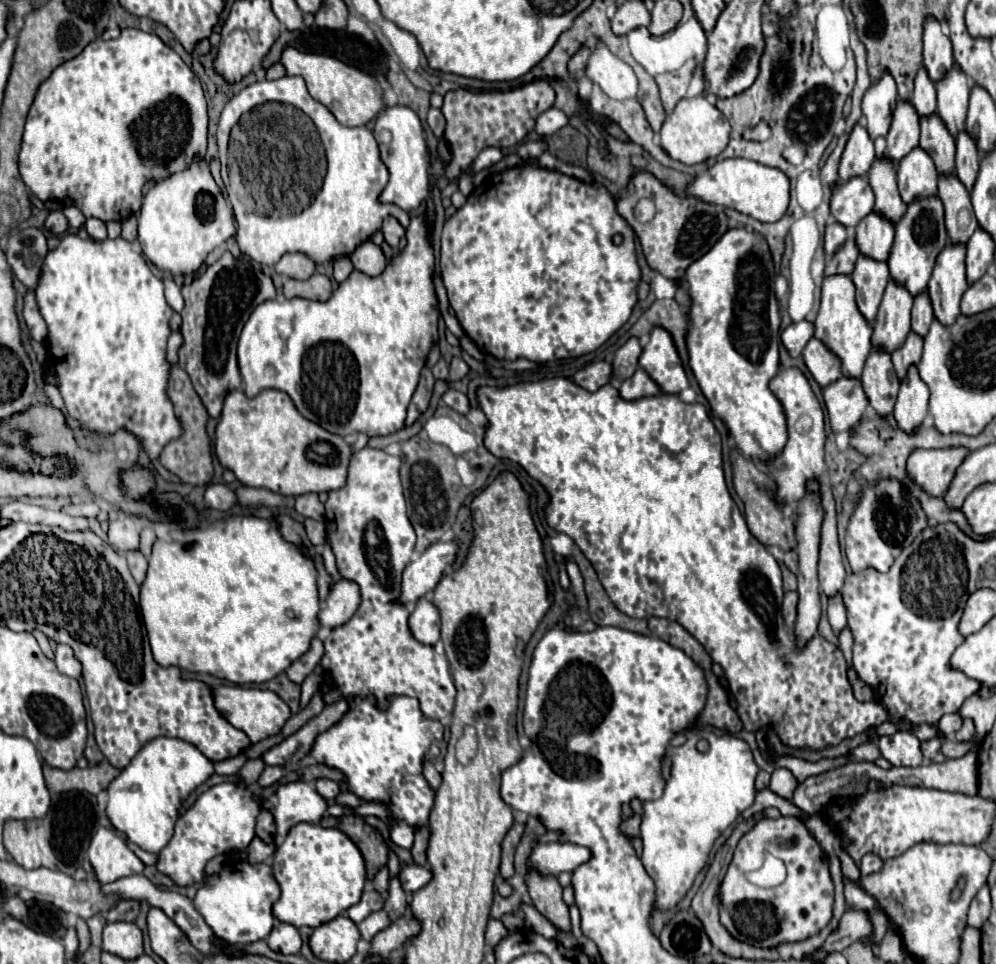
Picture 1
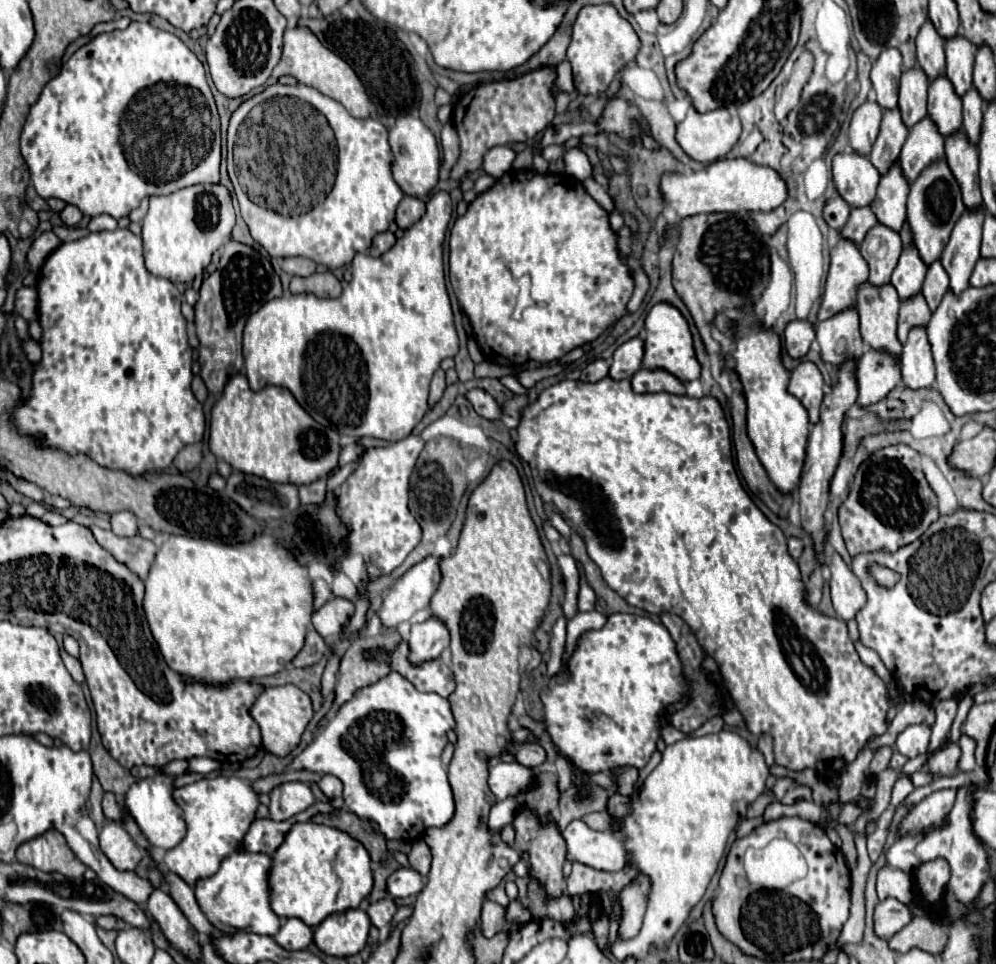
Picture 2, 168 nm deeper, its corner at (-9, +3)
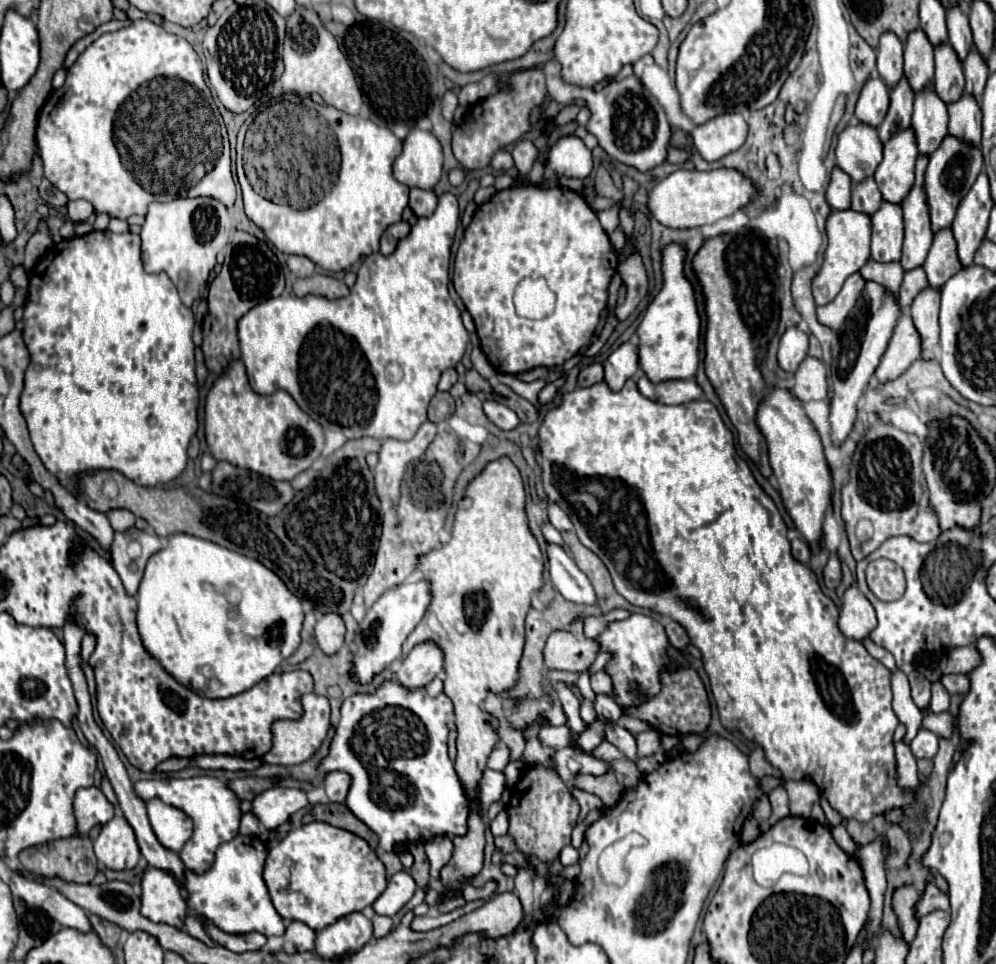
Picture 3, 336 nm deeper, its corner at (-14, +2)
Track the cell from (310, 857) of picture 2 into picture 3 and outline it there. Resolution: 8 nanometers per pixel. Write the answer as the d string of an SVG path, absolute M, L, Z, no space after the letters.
M310 822L292 828L286 838L272 844L264 866L264 882L282 918L300 920L320 932L334 920L372 906L386 888L386 870L360 836L326 822Z

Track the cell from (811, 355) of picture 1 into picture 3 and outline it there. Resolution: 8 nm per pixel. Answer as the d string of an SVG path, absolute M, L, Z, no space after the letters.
M852 274L846 284L842 286L840 294L826 306L818 306L818 322L828 326L830 330L840 330L842 322L848 318L850 310L854 308L854 302L858 300L858 294L862 294L862 286L866 282L862 280L860 274Z

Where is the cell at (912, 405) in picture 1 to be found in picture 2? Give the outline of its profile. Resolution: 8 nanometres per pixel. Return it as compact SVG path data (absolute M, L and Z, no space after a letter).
M913 327L909 331L901 355L901 373L903 373L903 383L911 389L933 385L935 365L925 327Z

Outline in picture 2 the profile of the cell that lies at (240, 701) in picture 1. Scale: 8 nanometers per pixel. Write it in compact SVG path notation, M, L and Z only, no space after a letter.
M283 685L283 687L267 687L257 703L251 707L251 717L259 723L261 727L261 737L263 737L263 749L275 757L285 757L289 755L301 741L301 735L309 721L313 719L313 705L311 697L303 693L295 685Z

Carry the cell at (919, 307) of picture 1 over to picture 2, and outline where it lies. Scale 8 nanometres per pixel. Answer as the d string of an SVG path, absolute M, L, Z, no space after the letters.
M933 261L927 269L925 281L923 281L923 295L929 303L929 309L937 309L937 305L941 303L941 297L945 295L945 289L949 289L949 275L943 269L941 261Z

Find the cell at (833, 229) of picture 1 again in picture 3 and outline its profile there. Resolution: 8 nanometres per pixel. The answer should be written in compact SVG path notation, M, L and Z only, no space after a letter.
M834 168L830 176L830 186L826 190L826 202L832 210L848 210L850 208L850 186L852 180L840 168Z

